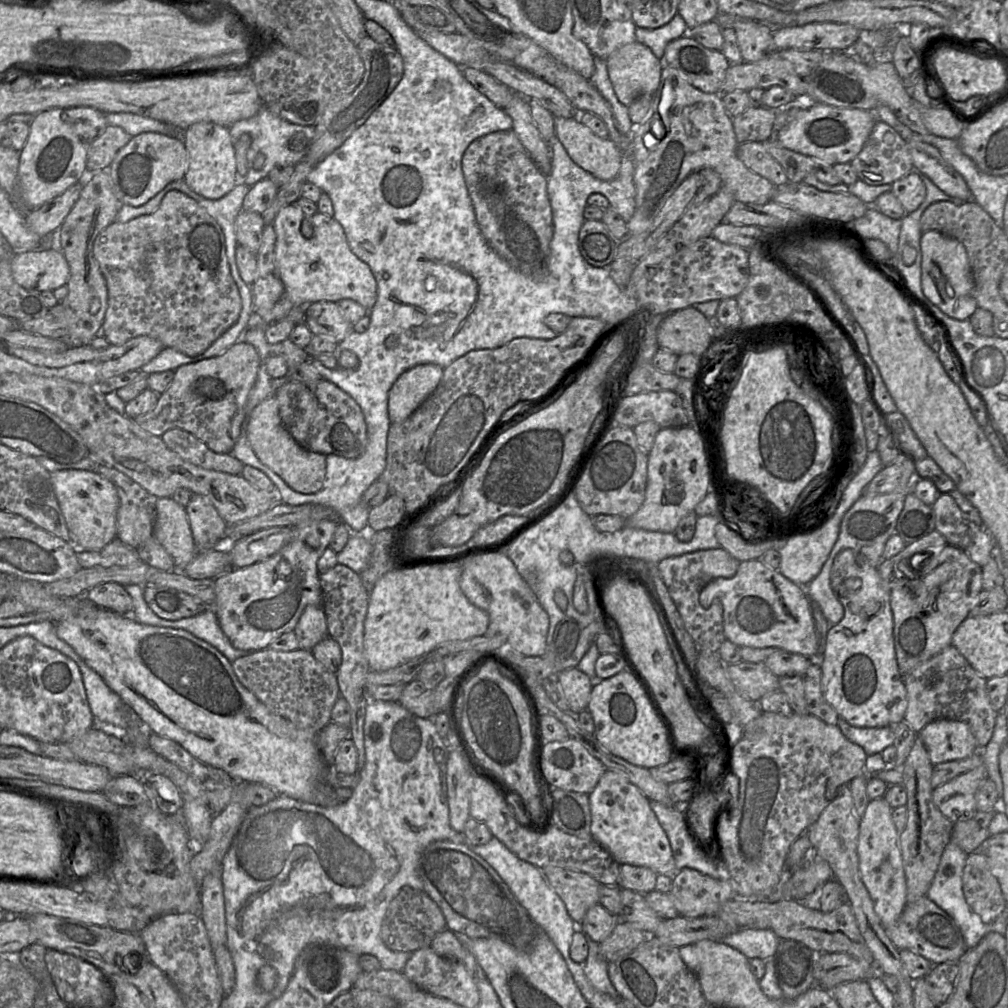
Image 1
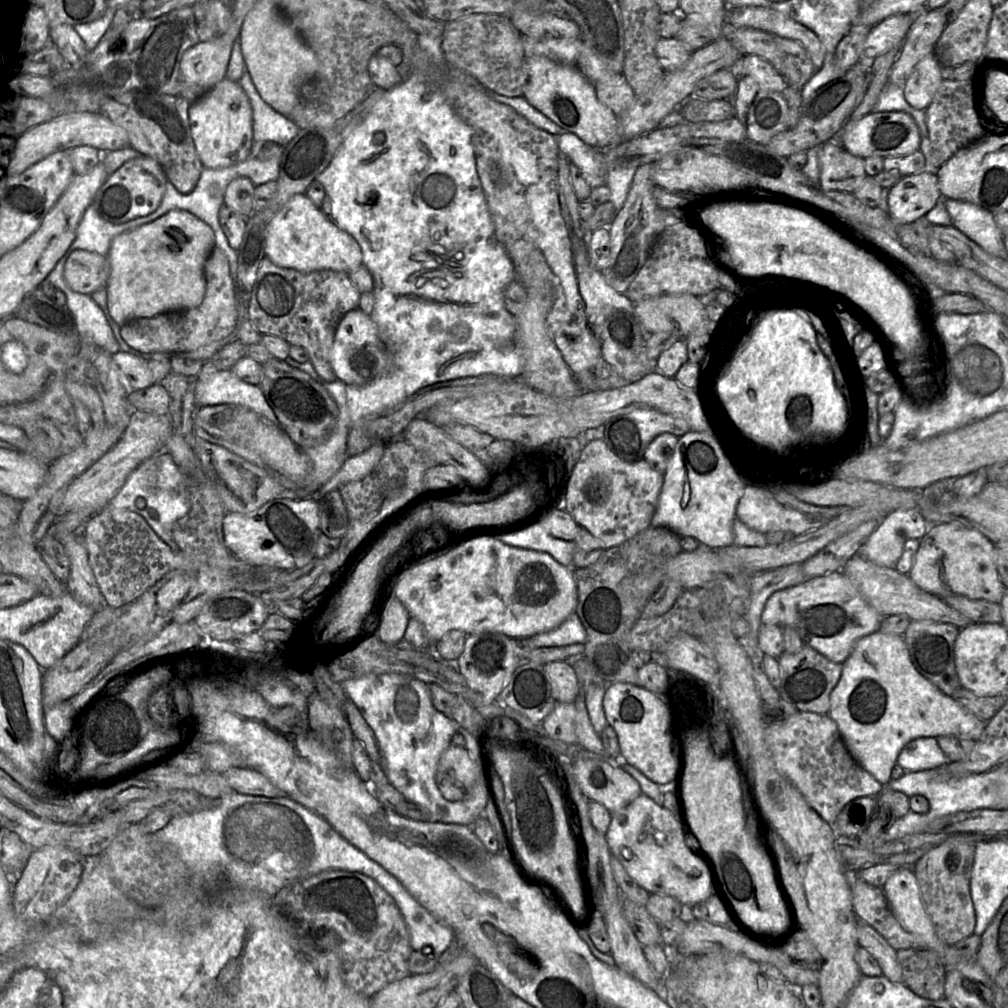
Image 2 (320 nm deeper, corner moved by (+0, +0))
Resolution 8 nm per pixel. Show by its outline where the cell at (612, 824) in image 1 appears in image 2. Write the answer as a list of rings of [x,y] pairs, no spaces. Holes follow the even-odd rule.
[[[641,794],[624,808],[612,813],[605,834],[610,852],[621,862],[628,875],[650,894],[668,895],[684,906],[691,906],[716,894],[714,878],[709,867],[692,851],[686,831],[676,815]]]

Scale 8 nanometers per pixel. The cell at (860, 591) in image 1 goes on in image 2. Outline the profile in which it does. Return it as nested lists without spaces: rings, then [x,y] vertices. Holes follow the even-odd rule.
[[[875,631],[860,638],[842,663],[841,677],[830,694],[829,714],[838,726],[853,758],[883,786],[892,780],[891,772],[899,753],[910,741],[921,737],[954,736],[978,741],[987,722],[922,676],[912,663],[904,636]]]

